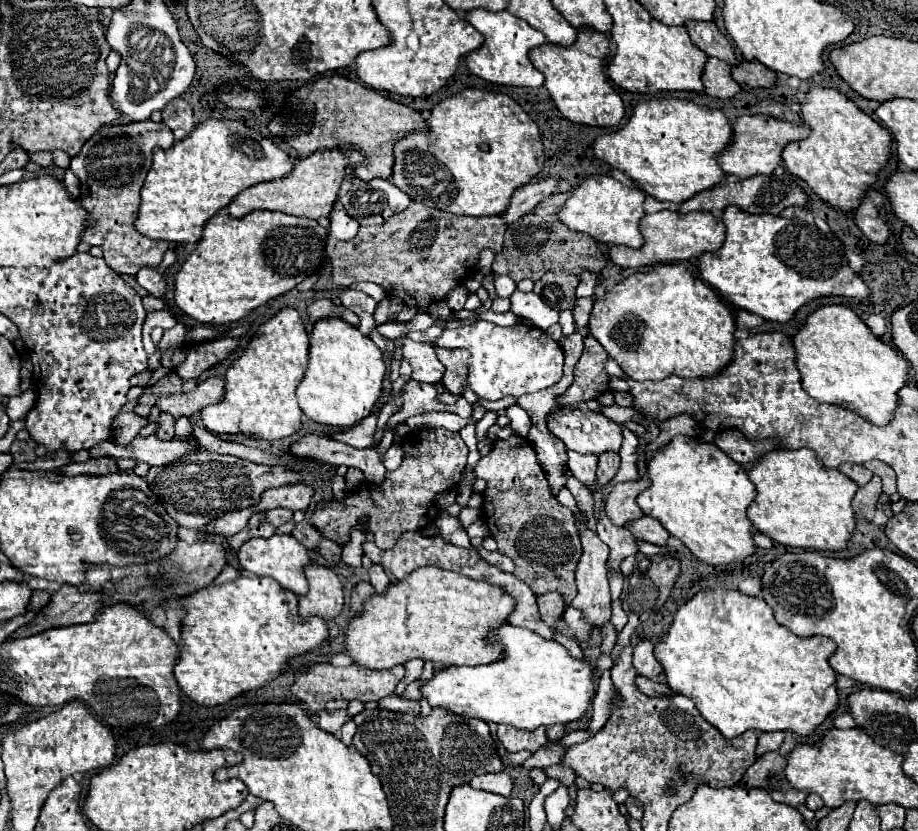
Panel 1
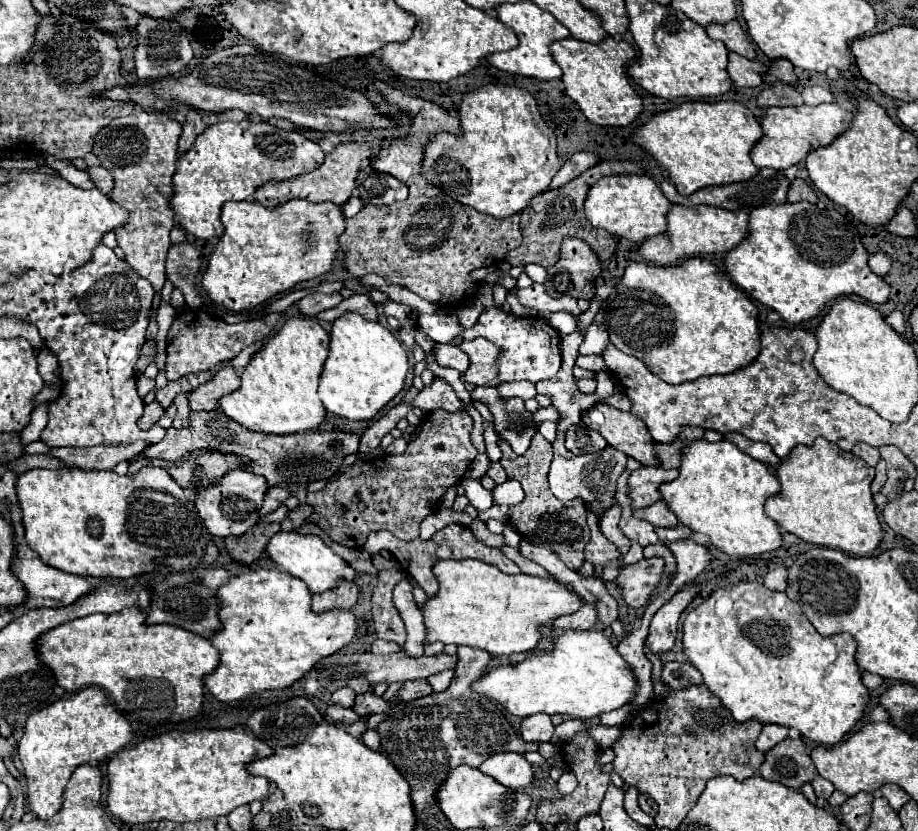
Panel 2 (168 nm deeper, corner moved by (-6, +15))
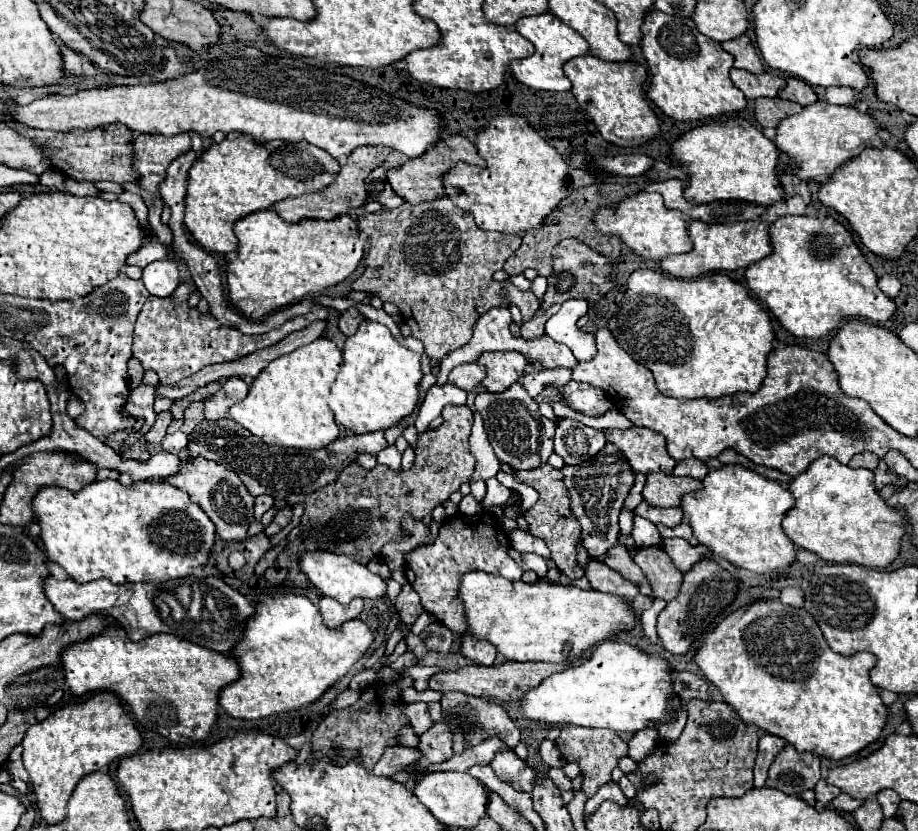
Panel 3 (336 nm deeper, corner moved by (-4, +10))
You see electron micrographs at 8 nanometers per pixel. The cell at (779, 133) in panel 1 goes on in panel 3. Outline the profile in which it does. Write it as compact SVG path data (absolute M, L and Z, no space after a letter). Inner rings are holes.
M827 102L805 106L799 114L783 118L775 128L775 144L781 150L781 172L789 172L793 176L799 176L801 180L827 180L827 176L835 172L835 168L867 148L869 142L871 146L883 146L877 130L879 124L853 106L833 106Z

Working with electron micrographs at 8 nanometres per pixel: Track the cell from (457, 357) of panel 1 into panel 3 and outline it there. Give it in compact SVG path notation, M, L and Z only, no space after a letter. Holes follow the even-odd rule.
M483 352L477 364L487 368L481 386L487 392L505 392L525 370L525 356L521 352Z

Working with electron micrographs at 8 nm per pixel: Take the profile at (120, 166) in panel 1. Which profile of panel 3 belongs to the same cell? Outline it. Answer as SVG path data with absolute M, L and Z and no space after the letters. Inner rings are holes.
M131 132L133 152L133 170L139 174L139 188L145 192L155 192L165 178L165 170L173 158L191 148L189 134L177 136L159 136L159 134L139 134Z

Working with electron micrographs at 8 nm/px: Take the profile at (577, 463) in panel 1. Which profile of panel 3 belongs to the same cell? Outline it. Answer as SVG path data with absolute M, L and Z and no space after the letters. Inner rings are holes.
M561 420L555 432L555 452L565 464L581 464L605 446L605 434L577 420Z

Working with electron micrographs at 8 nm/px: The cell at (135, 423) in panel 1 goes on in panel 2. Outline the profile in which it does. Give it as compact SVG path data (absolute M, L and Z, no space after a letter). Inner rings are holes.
M157 401L145 405L145 413L143 413L143 417L139 419L139 427L141 427L143 431L149 431L149 429L161 419L163 413L165 413L165 409L163 409Z

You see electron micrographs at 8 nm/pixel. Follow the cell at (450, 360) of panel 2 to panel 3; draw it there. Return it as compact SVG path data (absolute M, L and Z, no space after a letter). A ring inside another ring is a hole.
M475 362L455 366L449 372L449 384L455 384L455 386L459 386L463 390L471 390L471 388L479 386L479 382L483 378L485 378L485 370L483 370L483 366L475 364Z

